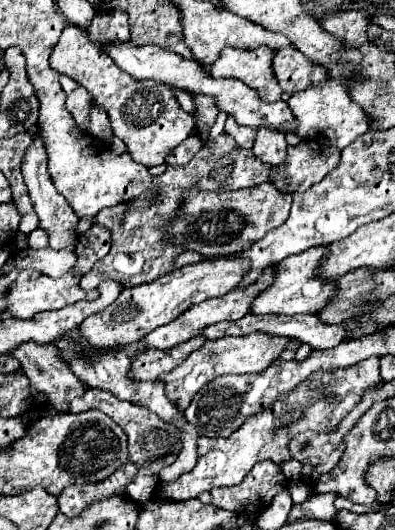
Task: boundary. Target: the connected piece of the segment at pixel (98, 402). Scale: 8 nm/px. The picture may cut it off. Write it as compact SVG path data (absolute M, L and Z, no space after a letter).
M88 389L82 397L78 397L70 403L68 411L80 413L80 411L88 411L88 409L100 409L102 413L112 417L114 423L118 423L122 427L122 431L128 437L130 459L138 465L138 475L128 485L126 493L138 503L150 501L152 495L154 495L156 483L158 483L160 469L174 463L180 449L182 449L182 431L176 425L170 425L170 423L158 419L156 413L150 413L150 409L146 409L142 405L134 405L130 401L120 401L112 393L106 393L106 391L100 391L100 389Z

